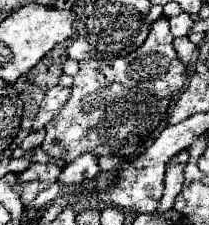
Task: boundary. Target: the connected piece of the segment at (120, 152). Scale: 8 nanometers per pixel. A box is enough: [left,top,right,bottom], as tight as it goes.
[43,17,187,163]

